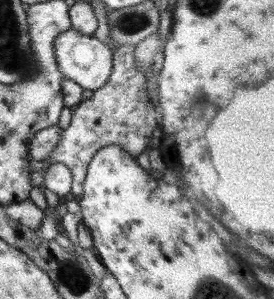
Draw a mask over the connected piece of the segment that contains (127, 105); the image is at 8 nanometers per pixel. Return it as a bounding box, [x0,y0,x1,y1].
[41,44,159,196]

